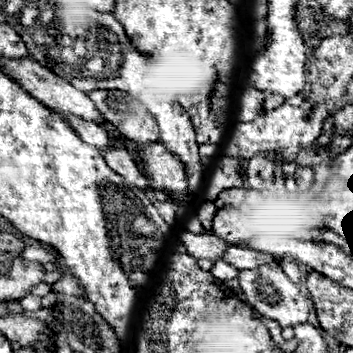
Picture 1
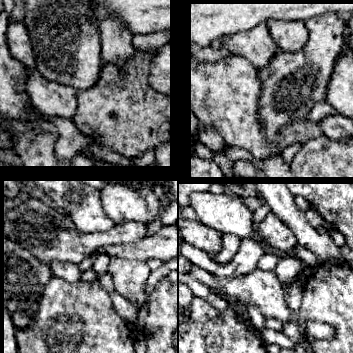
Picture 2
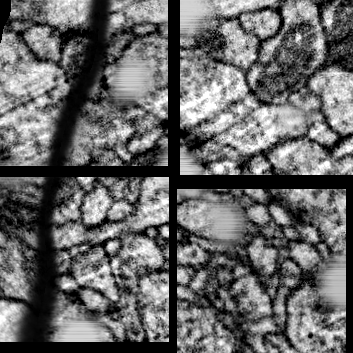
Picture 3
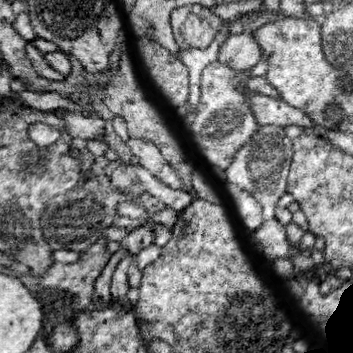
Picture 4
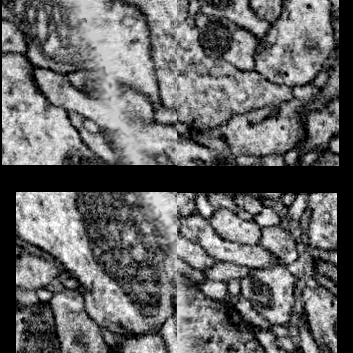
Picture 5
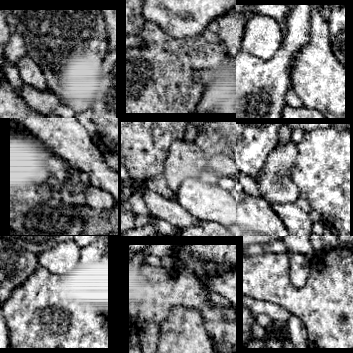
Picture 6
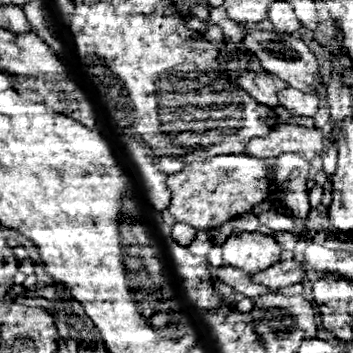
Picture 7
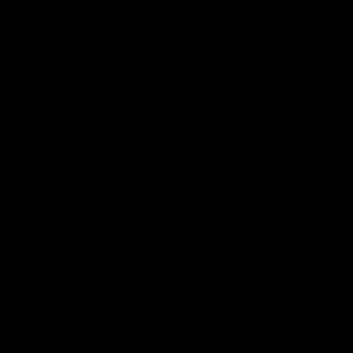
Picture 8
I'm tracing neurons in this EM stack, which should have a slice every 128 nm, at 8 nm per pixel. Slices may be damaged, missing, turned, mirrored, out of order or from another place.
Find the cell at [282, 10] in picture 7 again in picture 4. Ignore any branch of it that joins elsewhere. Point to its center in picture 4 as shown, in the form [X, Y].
[240, 52]

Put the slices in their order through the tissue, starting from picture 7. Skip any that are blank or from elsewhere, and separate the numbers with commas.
7, 1, 5, 3, 2, 6, 4

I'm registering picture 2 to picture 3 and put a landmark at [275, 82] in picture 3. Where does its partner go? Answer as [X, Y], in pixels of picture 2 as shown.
[304, 90]

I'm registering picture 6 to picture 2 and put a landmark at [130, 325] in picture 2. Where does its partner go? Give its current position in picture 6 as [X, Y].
[138, 330]

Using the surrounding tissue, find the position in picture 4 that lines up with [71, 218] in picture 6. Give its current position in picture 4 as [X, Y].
[81, 209]

